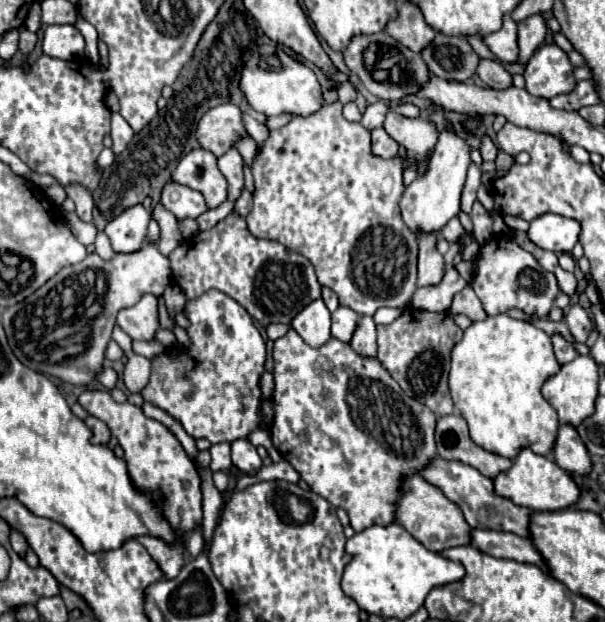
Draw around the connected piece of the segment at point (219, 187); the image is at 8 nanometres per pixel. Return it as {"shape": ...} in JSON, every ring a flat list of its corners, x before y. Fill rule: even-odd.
{"shape":[[195,148,183,156,169,182,203,192,209,208,217,208,227,198,227,180,217,168,217,156,205,148]]}

